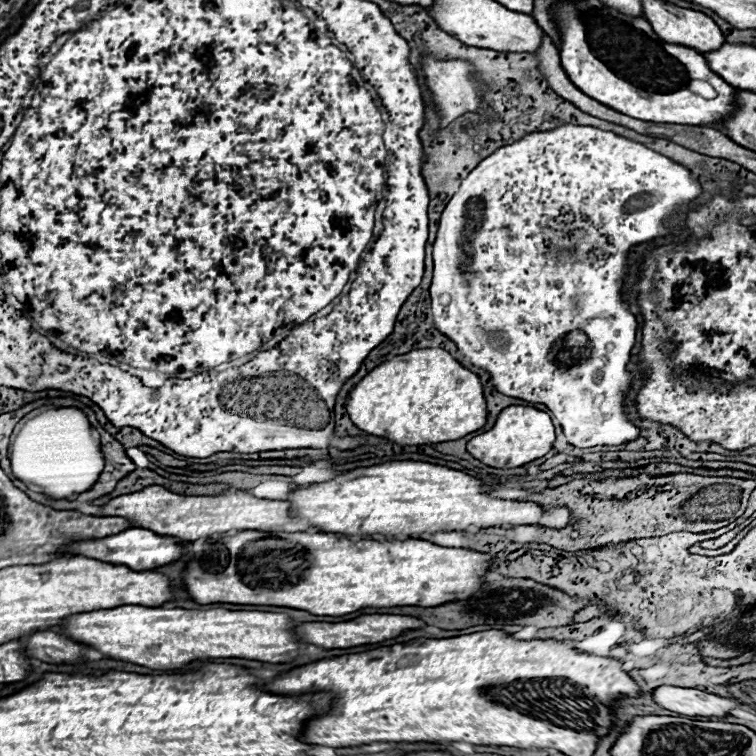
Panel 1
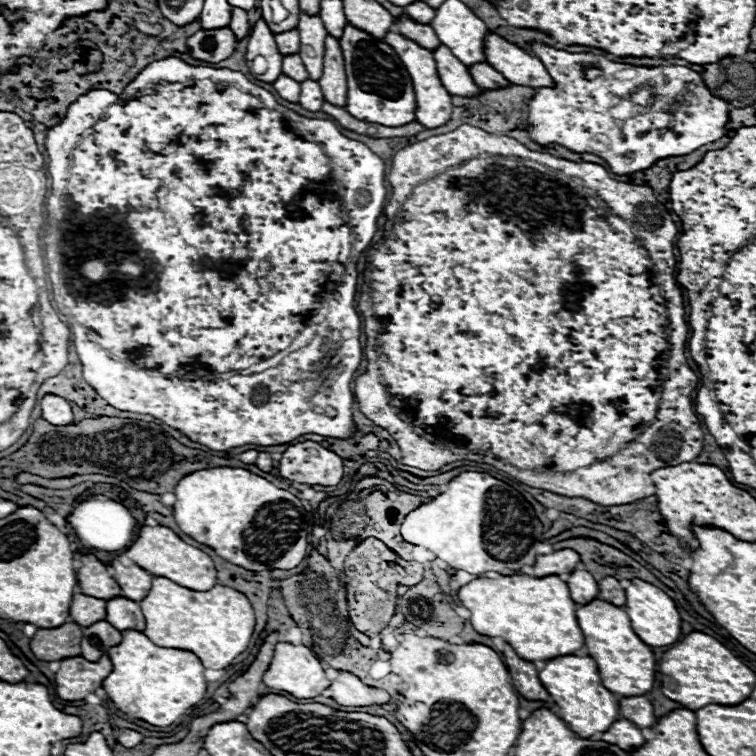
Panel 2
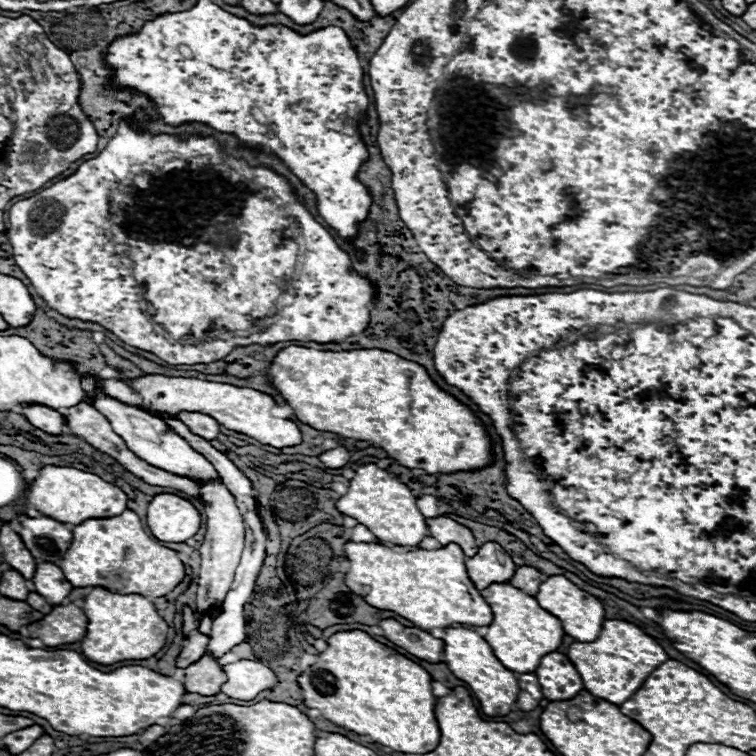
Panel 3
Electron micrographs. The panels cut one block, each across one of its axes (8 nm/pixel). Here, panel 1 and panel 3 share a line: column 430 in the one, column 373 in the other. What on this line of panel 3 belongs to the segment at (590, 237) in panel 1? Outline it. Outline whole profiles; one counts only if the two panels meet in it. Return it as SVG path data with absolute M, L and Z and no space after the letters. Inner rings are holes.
M138 108L130 122L128 120L120 122L118 132L110 138L108 146L96 158L84 160L72 176L56 182L54 186L10 208L8 238L12 244L14 260L22 268L22 272L28 276L38 296L52 310L56 310L58 314L66 318L96 322L104 326L106 330L110 330L112 334L116 334L122 342L134 348L152 352L162 360L164 360L164 342L166 342L166 346L170 346L168 364L172 366L210 364L210 362L222 360L236 346L244 346L244 342L246 346L248 344L270 346L270 344L288 342L288 340L342 344L346 338L362 334L368 328L370 316L372 316L372 300L378 294L378 286L372 286L372 282L366 276L360 276L352 270L350 254L342 250L336 244L336 240L330 236L330 232L314 220L308 206L300 200L296 188L292 186L288 178L274 172L272 166L266 166L266 164L248 166L244 158L232 158L228 154L222 154L220 144L212 134L204 136L204 134L194 132L186 140L182 140L176 134L152 134L148 130L138 130L140 124L150 124L150 122L154 122L154 118L144 108ZM128 260L136 260L136 268L126 268Z

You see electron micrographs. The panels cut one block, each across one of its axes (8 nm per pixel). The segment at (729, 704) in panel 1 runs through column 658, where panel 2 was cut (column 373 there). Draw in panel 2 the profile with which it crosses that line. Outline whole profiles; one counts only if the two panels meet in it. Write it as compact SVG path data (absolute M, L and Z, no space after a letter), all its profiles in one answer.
M340 672L338 678L326 688L326 692L322 692L322 696L334 698L342 706L372 706L390 702L390 694L386 690L366 686L350 672Z

